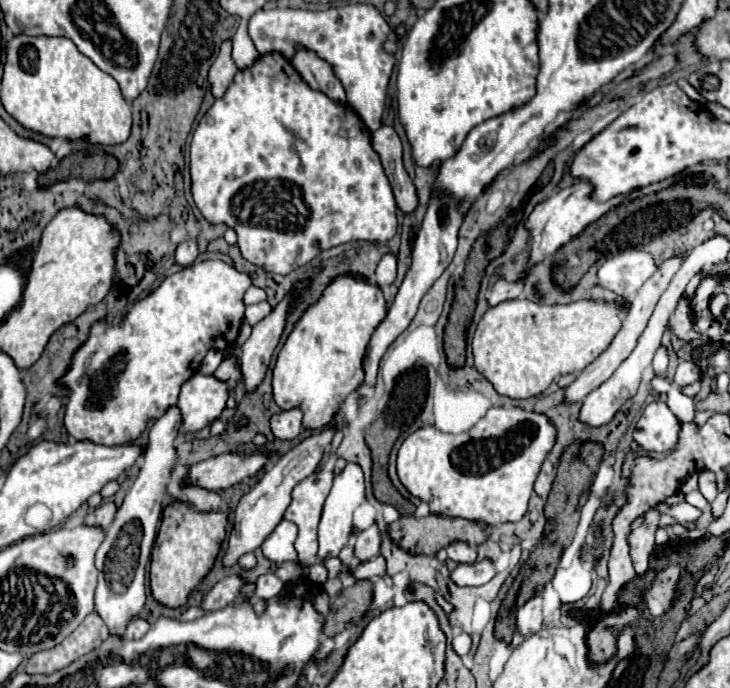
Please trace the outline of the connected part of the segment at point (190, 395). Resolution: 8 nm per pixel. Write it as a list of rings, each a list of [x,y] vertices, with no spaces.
[[[192,375],[180,391],[178,407],[182,411],[182,431],[198,431],[212,423],[224,409],[228,399],[228,383],[212,375]]]

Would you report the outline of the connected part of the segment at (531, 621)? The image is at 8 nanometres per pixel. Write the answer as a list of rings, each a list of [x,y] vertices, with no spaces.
[[[542,593],[528,599],[518,609],[518,631],[522,635],[532,635],[542,629]]]

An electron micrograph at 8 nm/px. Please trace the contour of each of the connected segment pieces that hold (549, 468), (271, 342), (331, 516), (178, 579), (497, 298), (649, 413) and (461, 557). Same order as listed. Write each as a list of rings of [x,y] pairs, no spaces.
[[[546,461],[542,465],[542,471],[540,471],[540,475],[536,479],[536,485],[534,485],[534,491],[536,491],[538,497],[546,497],[550,493],[550,487],[554,483],[554,473],[556,473],[554,471],[554,463],[552,461]]]
[[[286,295],[268,317],[264,317],[260,323],[252,327],[252,335],[242,345],[240,371],[242,371],[242,383],[246,387],[246,393],[256,391],[256,387],[266,375],[270,357],[280,341],[282,327],[286,323],[288,303],[290,303],[290,295]]]
[[[346,463],[346,467],[334,477],[334,485],[330,495],[326,497],[324,509],[322,509],[322,517],[320,517],[320,525],[318,525],[318,557],[326,559],[326,557],[336,557],[350,541],[350,537],[354,535],[354,523],[352,523],[352,513],[358,507],[358,503],[366,501],[366,487],[364,487],[364,473],[360,469],[360,465],[356,463]]]
[[[174,501],[164,507],[162,525],[152,549],[152,565],[150,565],[150,589],[156,601],[180,607],[186,603],[192,589],[204,579],[210,567],[216,561],[220,545],[226,535],[228,525],[228,511],[212,511],[200,513],[190,503]]]
[[[499,279],[493,286],[492,291],[488,293],[486,301],[488,301],[488,307],[494,307],[502,301],[510,301],[520,297],[523,292],[523,282],[505,282],[504,279]]]
[[[652,401],[646,405],[640,421],[636,423],[632,437],[646,453],[666,453],[678,443],[680,421],[664,401]]]
[[[452,541],[446,547],[446,553],[452,561],[458,561],[458,563],[474,563],[476,561],[476,547],[472,547],[464,541]]]

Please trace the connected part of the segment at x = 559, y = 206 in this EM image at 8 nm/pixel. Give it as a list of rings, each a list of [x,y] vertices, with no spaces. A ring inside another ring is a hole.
[[[580,181],[568,189],[562,189],[558,191],[554,197],[546,199],[544,203],[540,203],[532,215],[528,217],[526,221],[526,229],[530,231],[530,237],[532,237],[532,257],[530,261],[532,263],[538,263],[542,261],[546,255],[558,251],[562,245],[566,245],[572,237],[576,237],[584,227],[588,227],[592,221],[598,221],[604,213],[608,213],[610,209],[618,207],[630,193],[622,193],[620,197],[612,197],[604,203],[596,201],[592,197],[592,185],[588,181]]]

